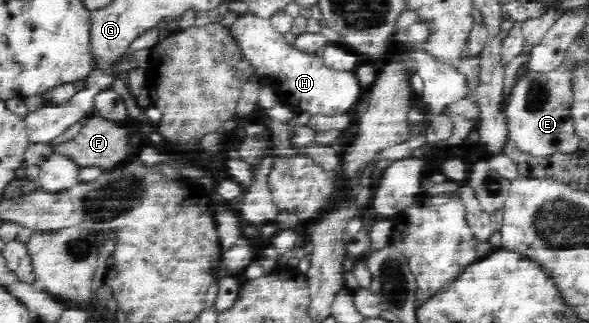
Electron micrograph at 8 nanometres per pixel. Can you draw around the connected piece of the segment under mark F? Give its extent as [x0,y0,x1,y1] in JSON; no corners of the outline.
[52,114,130,172]

